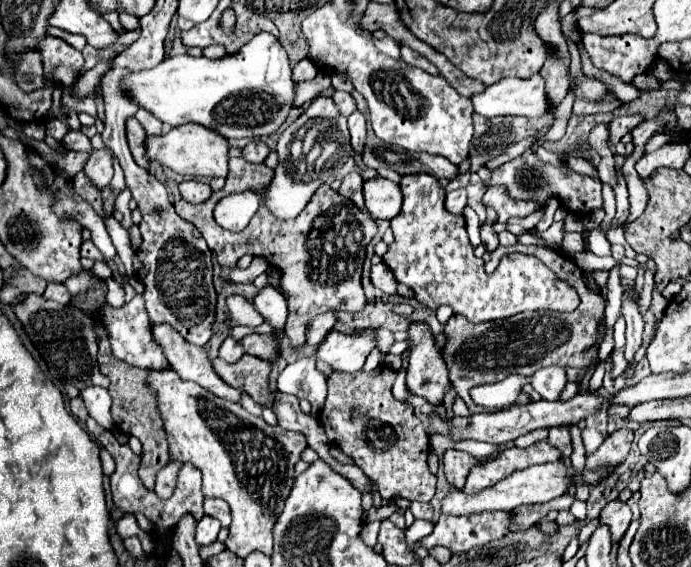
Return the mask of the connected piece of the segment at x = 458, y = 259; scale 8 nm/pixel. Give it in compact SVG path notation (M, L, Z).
M402 176L400 190L404 194L402 212L392 218L394 242L384 254L384 264L400 284L414 290L414 298L420 304L432 310L446 304L454 314L462 314L474 324L502 320L526 310L567 313L580 304L576 290L534 256L508 254L492 274L486 274L484 260L474 254L474 246L468 240L464 216L446 212L444 188L434 176Z

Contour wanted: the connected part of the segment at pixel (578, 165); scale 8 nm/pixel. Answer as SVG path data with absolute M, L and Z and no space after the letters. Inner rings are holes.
M566 158L564 164L570 166L572 170L576 170L576 172L584 172L584 174L588 174L588 176L592 176L592 178L598 178L596 168L594 168L588 160L582 160L582 158Z

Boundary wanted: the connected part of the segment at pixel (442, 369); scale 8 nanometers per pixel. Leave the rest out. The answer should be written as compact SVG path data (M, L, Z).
M410 322L408 324L408 370L406 370L406 384L416 396L424 396L430 404L440 404L444 392L450 386L448 368L444 362L442 352L436 346L436 338L426 322Z

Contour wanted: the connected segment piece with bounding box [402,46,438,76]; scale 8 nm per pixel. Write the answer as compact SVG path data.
M402 46L402 60L404 60L406 64L410 64L410 66L418 66L418 68L422 68L422 70L424 70L424 72L428 72L428 74L438 76L436 66L434 66L434 64L430 64L430 62L428 62L424 56L420 56L418 52L410 50L408 46Z

